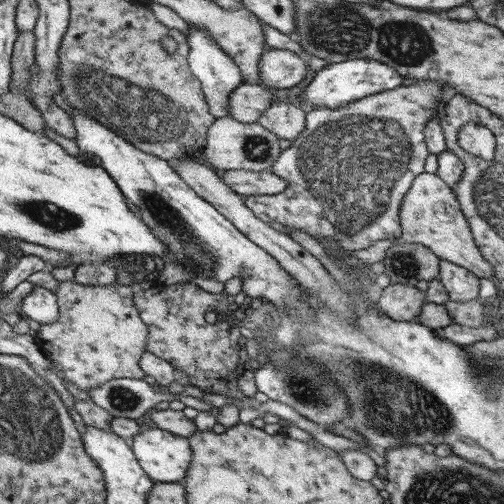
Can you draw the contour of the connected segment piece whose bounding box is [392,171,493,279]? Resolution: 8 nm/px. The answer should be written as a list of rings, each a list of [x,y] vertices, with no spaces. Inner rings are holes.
[[[419,173],[403,195],[398,212],[401,235],[393,245],[421,244],[440,260],[472,272],[477,278],[492,279],[493,269],[472,241],[468,224],[459,210],[454,192],[435,173]]]

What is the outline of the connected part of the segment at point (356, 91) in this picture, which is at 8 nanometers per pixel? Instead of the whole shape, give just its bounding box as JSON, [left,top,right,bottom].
[299,58,403,108]

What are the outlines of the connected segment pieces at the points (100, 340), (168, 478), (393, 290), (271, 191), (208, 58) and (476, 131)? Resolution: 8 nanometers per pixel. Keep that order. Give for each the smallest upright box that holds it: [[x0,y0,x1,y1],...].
[[37,281,148,392],[130,428,193,483],[376,284,425,321],[222,170,288,196],[188,26,244,119],[456,124,495,161]]

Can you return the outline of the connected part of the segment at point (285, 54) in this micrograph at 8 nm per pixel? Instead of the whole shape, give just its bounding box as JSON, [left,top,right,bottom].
[260,49,305,89]

